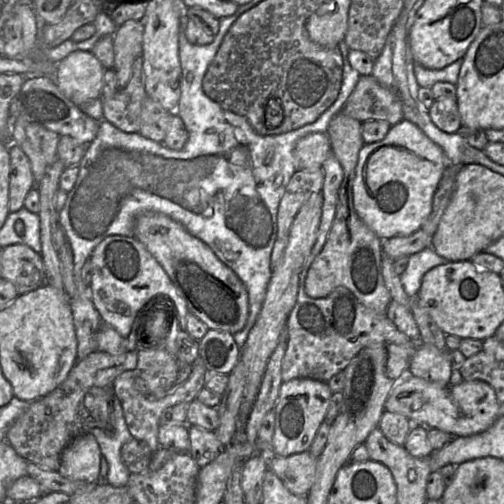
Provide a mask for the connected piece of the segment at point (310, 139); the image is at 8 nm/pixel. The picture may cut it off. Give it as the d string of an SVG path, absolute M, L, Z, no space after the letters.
M309 133L297 141L293 153L298 170L318 170L331 154L331 144L326 133Z

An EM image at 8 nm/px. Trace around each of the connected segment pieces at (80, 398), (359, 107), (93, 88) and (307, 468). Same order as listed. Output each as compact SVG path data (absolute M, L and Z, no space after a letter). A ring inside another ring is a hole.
M94 351L81 360L77 360L66 379L51 393L34 400L23 414L17 418L6 434L6 441L22 458L40 468L58 471L61 454L77 437L89 433L93 428L102 428L106 432L114 431L111 422L112 403L108 406L108 422L96 421L85 405L85 396L93 386L110 388L117 376L123 372L134 373L135 388L142 395L150 395L144 381L137 375L137 351L127 351L120 355Z
M372 75L360 76L341 112L361 123L385 120L393 126L404 119L398 94L383 87Z
M77 50L56 65L55 82L71 102L81 107L100 98L104 71L92 52Z
M304 451L289 456L273 455L269 458L269 468L293 494L306 496L312 487L318 458Z

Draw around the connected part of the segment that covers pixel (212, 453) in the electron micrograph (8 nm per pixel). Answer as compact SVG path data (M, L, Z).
M189 426L190 448L188 453L200 468L213 461L223 449L216 432L199 426Z

